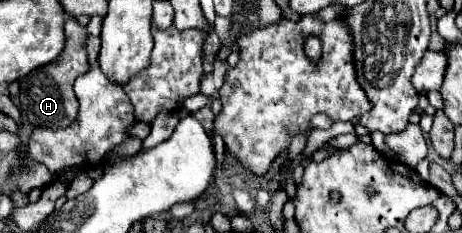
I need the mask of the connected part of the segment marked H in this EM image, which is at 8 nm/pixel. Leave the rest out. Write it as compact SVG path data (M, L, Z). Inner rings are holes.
M70 17L64 25L64 33L66 33L66 45L62 53L52 63L38 67L20 79L20 111L36 127L62 129L68 127L78 115L78 99L74 95L72 85L78 75L90 69L90 63L86 59L86 45L84 45L86 27L80 25L74 17Z

